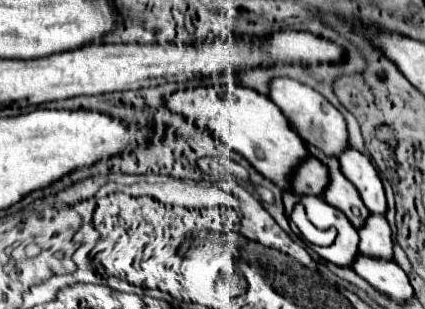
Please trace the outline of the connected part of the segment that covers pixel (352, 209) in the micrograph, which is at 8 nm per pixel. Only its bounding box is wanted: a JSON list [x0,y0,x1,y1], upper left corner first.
[308,145,370,229]

